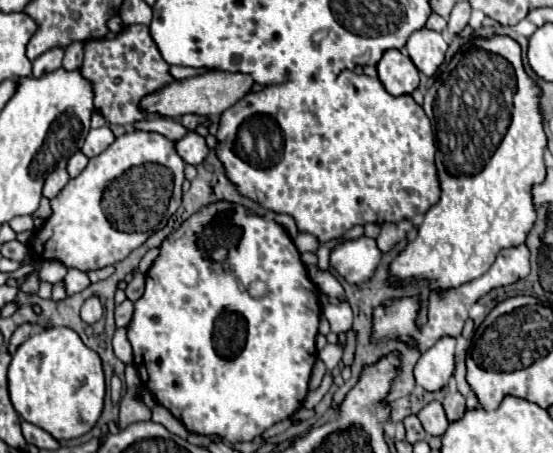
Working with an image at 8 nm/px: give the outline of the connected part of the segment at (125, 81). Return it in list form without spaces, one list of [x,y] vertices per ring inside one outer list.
[[[129,25],[115,39],[87,41],[85,59],[79,71],[93,87],[95,109],[115,125],[129,125],[145,119],[145,115],[141,115],[141,99],[153,91],[159,91],[165,83],[175,81],[169,73],[169,63],[163,61],[147,25]]]

